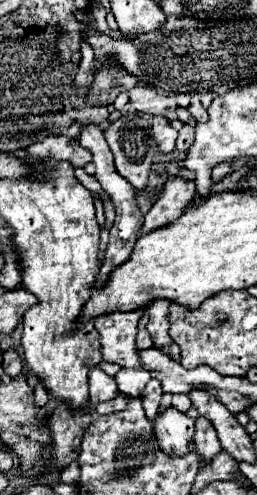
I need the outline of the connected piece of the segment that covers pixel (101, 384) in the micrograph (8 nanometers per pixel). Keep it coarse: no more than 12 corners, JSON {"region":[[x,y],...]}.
{"region":[[92,368],[90,402],[106,402],[118,396],[112,376],[102,368]]}

